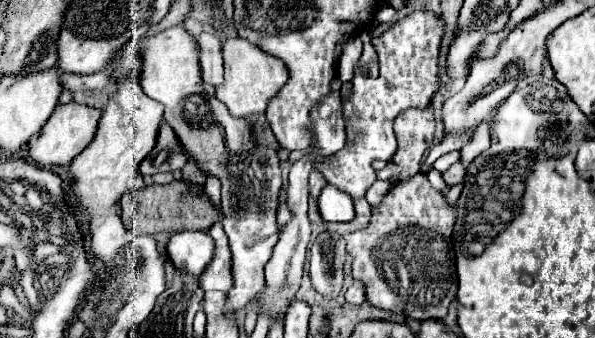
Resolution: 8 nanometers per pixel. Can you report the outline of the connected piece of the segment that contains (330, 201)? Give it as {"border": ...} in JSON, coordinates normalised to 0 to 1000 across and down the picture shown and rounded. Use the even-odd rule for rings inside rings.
{"border":[[[548,550],[534,586],[538,633],[548,657],[588,657],[598,639],[595,592],[585,568],[575,568],[561,550]]]}

